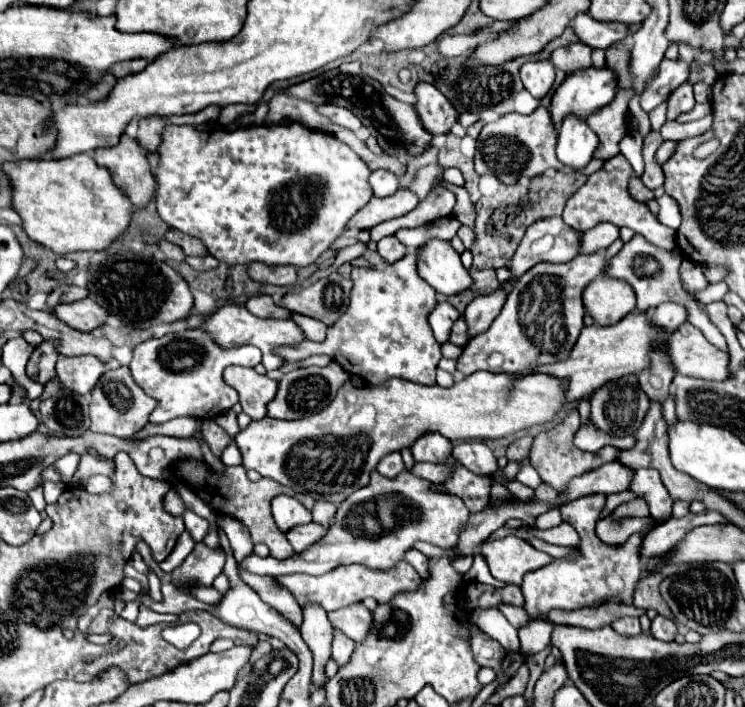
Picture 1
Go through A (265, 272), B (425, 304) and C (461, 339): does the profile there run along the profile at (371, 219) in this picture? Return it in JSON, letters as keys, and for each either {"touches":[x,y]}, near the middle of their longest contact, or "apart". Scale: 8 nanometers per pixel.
{"A":"apart","B":"apart","C":"apart"}

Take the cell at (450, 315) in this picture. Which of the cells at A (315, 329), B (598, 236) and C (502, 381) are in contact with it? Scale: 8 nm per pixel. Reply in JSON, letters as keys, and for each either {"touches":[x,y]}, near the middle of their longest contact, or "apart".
{"A":"apart","B":"apart","C":"apart"}

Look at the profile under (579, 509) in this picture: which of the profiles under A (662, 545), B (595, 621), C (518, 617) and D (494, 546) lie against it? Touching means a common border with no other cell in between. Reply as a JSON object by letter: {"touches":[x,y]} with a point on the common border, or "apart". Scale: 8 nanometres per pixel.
{"A":{"touches":[641,551]},"B":{"touches":[565,609]},"C":{"touches":[526,613]},"D":{"touches":[533,570]}}

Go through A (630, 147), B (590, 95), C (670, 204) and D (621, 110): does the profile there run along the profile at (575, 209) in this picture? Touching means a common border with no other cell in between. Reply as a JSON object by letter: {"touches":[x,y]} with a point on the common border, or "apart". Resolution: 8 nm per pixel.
{"A":{"touches":[628,162]},"B":"apart","C":{"touches":[664,224]},"D":{"touches":[612,157]}}

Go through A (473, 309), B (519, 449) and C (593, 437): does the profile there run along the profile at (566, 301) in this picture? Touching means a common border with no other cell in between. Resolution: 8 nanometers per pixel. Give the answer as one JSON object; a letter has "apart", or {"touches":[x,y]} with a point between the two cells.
{"A":{"touches":[494,319]},"B":"apart","C":"apart"}

